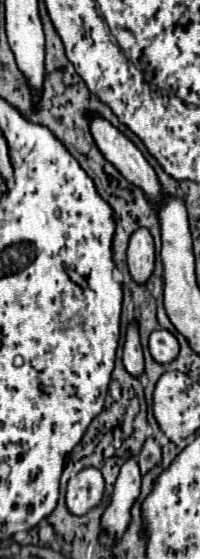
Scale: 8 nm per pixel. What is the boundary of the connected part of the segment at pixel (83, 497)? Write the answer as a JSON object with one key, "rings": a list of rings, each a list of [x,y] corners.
{"rings":[[[84,467],[78,475],[68,481],[66,489],[66,505],[74,515],[84,515],[92,507],[96,507],[104,493],[102,473],[94,467]]]}

